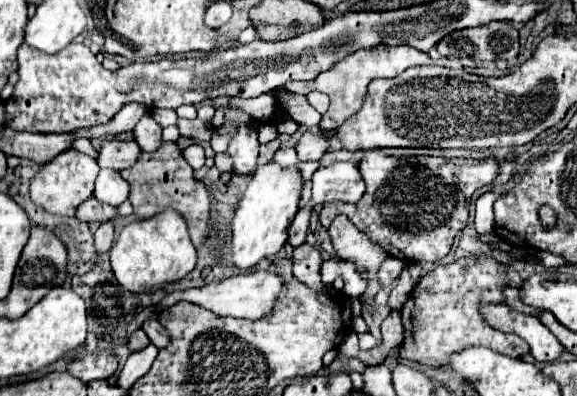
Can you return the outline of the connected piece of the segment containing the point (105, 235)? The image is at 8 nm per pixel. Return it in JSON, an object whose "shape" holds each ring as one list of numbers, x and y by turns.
{"shape":[[110,221,102,223,98,227,98,231,94,233,94,247,96,247,96,253,100,255,106,255,112,247,112,241,114,241,114,227]]}

